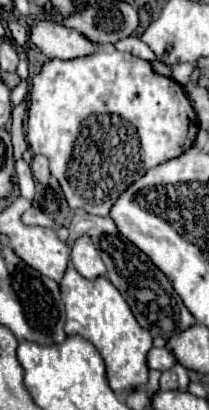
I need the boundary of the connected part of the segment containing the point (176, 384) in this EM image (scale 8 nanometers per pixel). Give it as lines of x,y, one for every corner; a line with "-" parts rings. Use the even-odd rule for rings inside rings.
176,363
174,367
170,367
168,371
162,373
160,377
160,389
166,391
166,389
180,389
180,391
188,391
188,369
182,367
180,363

